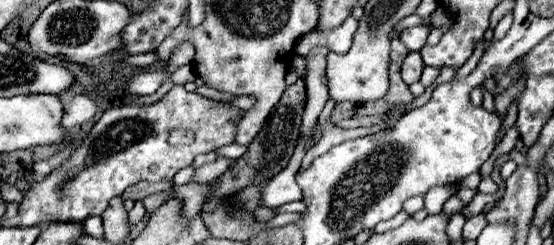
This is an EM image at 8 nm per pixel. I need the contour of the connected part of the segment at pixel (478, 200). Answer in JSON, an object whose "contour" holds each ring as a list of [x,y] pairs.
{"contour":[[[498,192],[498,194],[476,194],[474,196],[474,200],[462,210],[462,216],[464,218],[470,218],[470,216],[476,216],[476,214],[480,214],[484,208],[486,208],[486,204],[490,204],[490,202],[496,202],[498,198],[500,198],[500,194],[502,192]]]}

